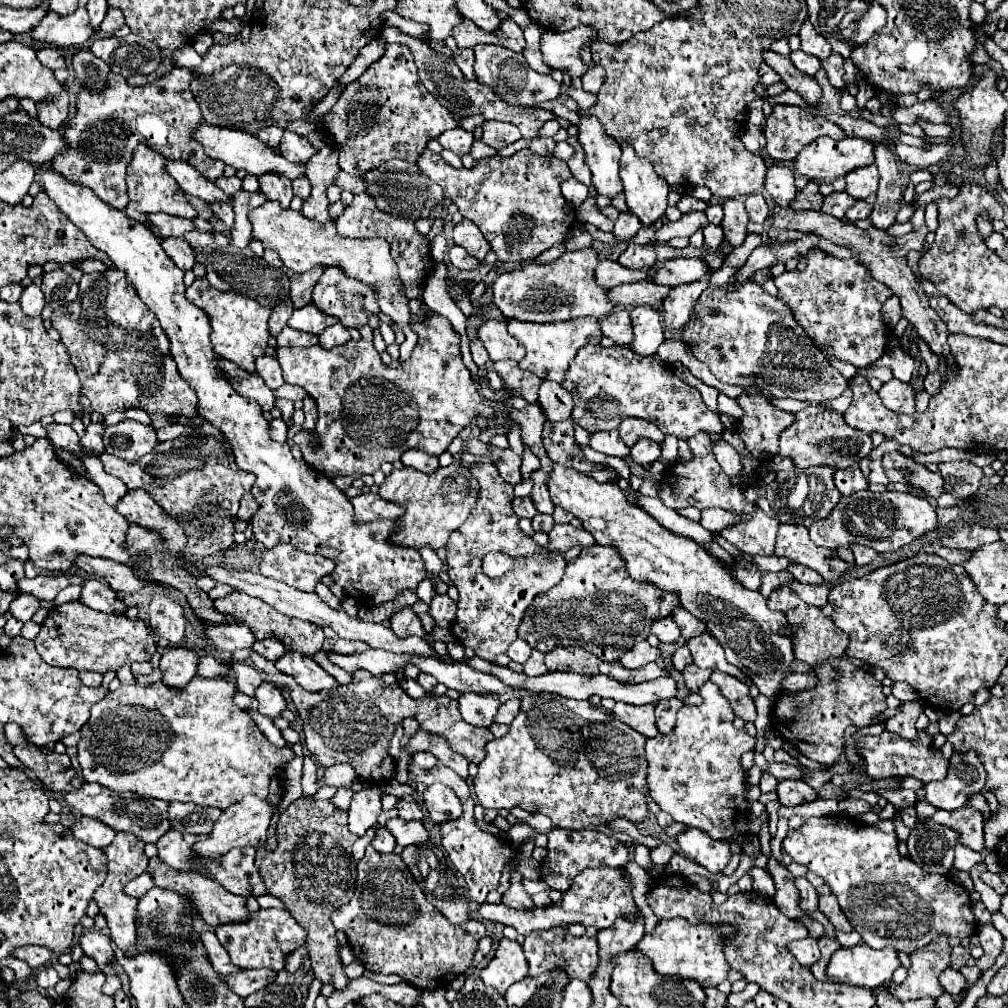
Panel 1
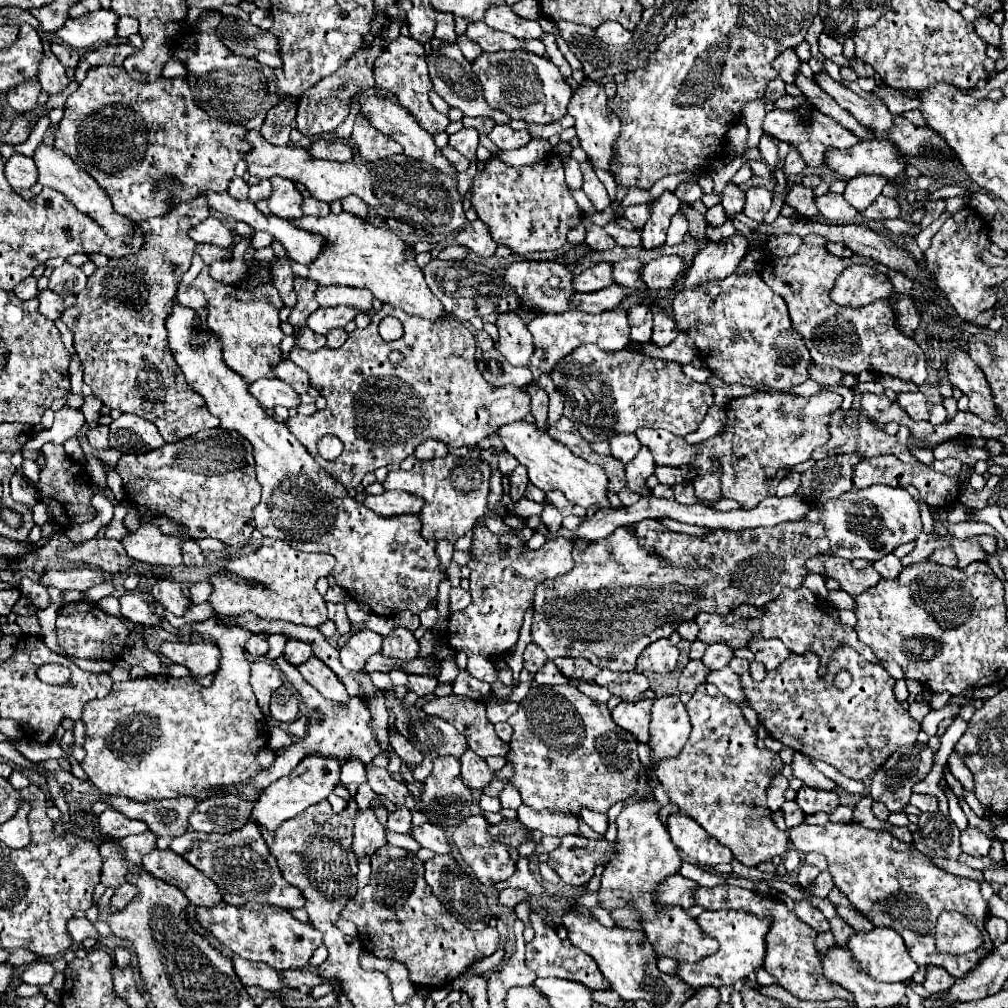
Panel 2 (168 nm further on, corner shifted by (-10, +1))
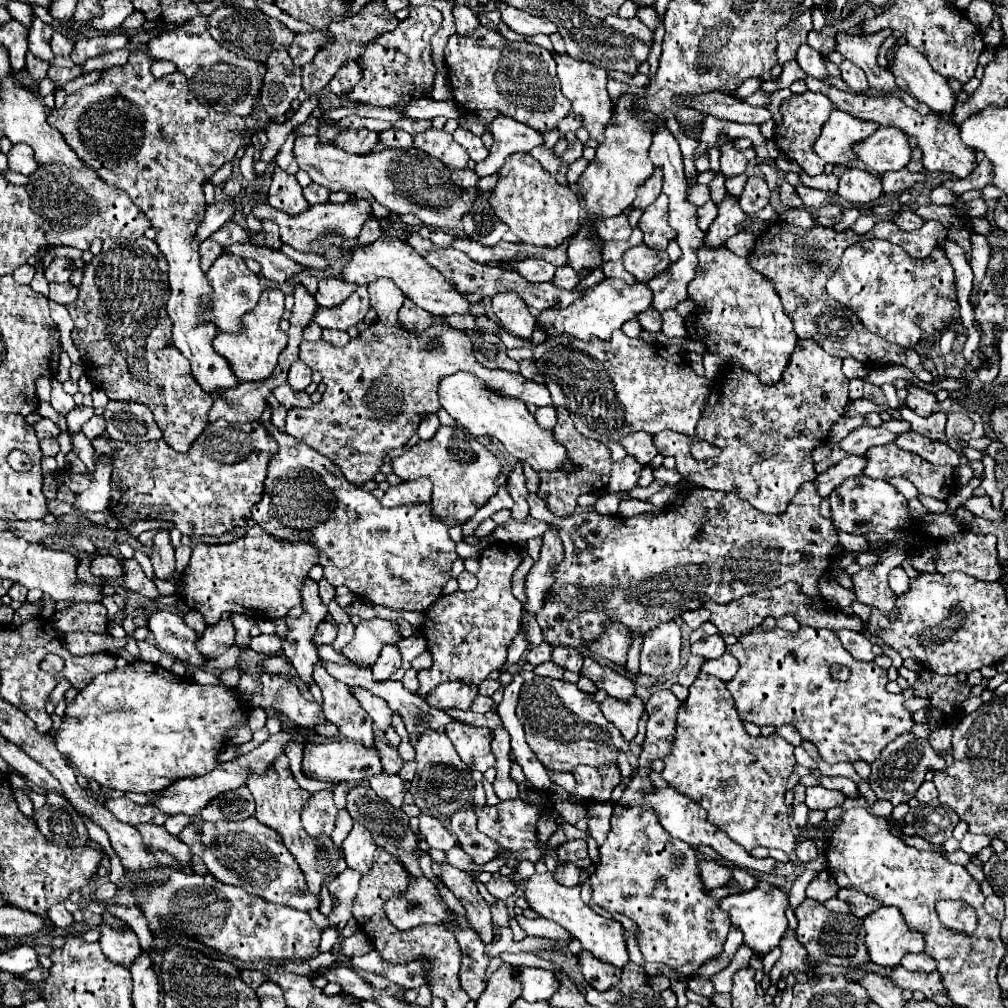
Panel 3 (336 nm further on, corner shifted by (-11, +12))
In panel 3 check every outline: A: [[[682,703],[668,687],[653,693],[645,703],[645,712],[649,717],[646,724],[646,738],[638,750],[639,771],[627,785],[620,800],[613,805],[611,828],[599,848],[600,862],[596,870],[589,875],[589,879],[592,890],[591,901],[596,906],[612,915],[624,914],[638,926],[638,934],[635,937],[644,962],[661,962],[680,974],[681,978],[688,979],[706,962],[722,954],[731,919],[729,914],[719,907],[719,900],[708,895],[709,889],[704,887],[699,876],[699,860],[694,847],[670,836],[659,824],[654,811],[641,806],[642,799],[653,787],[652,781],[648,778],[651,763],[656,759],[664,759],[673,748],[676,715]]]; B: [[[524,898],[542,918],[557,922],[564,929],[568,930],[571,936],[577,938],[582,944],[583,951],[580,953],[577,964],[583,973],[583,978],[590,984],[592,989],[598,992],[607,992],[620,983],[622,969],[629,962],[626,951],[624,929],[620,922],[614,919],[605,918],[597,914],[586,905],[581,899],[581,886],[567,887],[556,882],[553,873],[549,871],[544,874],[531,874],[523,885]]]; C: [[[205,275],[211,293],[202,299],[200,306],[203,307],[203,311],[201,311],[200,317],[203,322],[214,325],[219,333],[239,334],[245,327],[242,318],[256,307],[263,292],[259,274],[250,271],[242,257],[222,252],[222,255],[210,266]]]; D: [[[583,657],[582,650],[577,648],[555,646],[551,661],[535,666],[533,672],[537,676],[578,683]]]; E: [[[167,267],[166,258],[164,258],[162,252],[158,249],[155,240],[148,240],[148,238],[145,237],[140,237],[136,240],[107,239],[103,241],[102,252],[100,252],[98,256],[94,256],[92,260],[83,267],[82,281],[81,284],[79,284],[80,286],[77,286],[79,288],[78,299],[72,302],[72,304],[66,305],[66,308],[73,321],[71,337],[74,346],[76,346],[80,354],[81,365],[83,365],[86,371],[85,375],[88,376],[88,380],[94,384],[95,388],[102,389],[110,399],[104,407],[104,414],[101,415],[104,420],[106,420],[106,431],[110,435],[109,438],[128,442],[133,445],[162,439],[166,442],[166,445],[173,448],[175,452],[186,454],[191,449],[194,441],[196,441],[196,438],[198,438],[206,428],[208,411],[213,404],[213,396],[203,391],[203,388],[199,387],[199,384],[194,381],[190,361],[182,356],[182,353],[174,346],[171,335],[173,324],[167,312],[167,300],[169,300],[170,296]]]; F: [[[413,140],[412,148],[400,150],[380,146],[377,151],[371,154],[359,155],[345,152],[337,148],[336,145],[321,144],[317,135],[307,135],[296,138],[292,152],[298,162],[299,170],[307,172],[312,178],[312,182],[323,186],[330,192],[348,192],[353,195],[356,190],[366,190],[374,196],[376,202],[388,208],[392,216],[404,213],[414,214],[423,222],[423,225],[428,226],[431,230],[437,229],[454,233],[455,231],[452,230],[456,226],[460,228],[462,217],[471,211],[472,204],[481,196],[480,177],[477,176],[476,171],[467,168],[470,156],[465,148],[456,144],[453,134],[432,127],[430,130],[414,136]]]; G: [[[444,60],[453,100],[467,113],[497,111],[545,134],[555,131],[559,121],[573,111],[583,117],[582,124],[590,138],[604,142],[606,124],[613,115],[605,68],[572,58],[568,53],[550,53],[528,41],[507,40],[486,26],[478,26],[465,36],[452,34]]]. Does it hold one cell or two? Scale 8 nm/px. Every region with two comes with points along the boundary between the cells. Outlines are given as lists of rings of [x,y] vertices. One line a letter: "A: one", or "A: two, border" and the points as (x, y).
A: one
B: two, border (583, 951), (585, 950), (602, 961), (612, 963), (621, 969)
C: one
D: two, border (550, 661), (567, 670), (578, 673)
E: two, border (110, 400), (131, 400), (143, 403), (152, 412), (153, 420), (161, 432), (162, 438)
F: two, border (412, 147), (436, 157), (452, 169), (466, 168)
G: two, border (552, 53), (560, 91), (570, 101), (570, 107), (573, 110)

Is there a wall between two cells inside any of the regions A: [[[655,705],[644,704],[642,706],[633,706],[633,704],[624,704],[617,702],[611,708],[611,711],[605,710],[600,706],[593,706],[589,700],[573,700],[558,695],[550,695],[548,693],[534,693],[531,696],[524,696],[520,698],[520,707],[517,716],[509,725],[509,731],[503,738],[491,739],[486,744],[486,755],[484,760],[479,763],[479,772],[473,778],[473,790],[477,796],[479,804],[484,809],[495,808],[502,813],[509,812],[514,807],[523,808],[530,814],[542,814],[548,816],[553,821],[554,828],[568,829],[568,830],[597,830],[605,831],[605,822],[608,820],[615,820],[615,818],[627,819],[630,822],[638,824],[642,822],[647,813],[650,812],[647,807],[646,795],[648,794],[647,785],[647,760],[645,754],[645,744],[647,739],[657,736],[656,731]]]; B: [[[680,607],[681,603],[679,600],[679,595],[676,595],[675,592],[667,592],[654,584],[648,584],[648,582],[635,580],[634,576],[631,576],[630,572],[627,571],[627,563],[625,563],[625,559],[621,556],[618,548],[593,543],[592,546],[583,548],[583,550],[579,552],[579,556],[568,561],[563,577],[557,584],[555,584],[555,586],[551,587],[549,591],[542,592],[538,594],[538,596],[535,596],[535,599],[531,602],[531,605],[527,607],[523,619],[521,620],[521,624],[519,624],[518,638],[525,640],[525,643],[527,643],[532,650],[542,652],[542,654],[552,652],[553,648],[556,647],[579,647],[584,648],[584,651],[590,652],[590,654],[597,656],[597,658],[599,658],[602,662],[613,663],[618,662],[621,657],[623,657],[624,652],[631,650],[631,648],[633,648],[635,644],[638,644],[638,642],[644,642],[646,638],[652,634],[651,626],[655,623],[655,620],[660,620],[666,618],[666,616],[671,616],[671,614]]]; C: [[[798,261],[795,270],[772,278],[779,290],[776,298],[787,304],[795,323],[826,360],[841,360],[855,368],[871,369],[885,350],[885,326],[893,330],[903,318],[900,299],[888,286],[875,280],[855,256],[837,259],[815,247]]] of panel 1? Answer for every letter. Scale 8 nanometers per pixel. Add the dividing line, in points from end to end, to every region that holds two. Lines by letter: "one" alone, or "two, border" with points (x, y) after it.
A: two, border (610, 711), (617, 719), (646, 739)
B: one
C: two, border (893, 296), (891, 295), (881, 307), (882, 318), (886, 325)

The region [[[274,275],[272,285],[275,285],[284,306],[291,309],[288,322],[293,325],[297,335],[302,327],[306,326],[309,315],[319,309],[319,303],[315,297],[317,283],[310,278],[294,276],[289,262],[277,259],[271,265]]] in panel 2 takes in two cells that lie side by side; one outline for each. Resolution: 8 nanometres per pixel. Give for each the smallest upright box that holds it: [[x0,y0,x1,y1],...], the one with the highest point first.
[[270,259,296,309],[288,276,319,335]]

